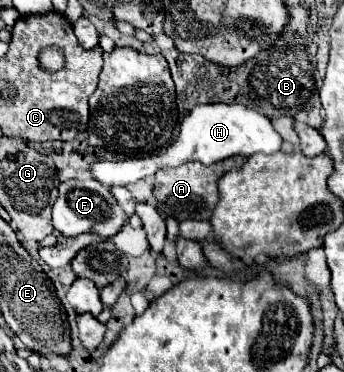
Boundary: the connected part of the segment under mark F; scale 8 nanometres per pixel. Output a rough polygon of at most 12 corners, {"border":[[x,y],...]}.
{"border":[[96,179],[60,183],[54,229],[102,239],[124,227],[110,187]]}

